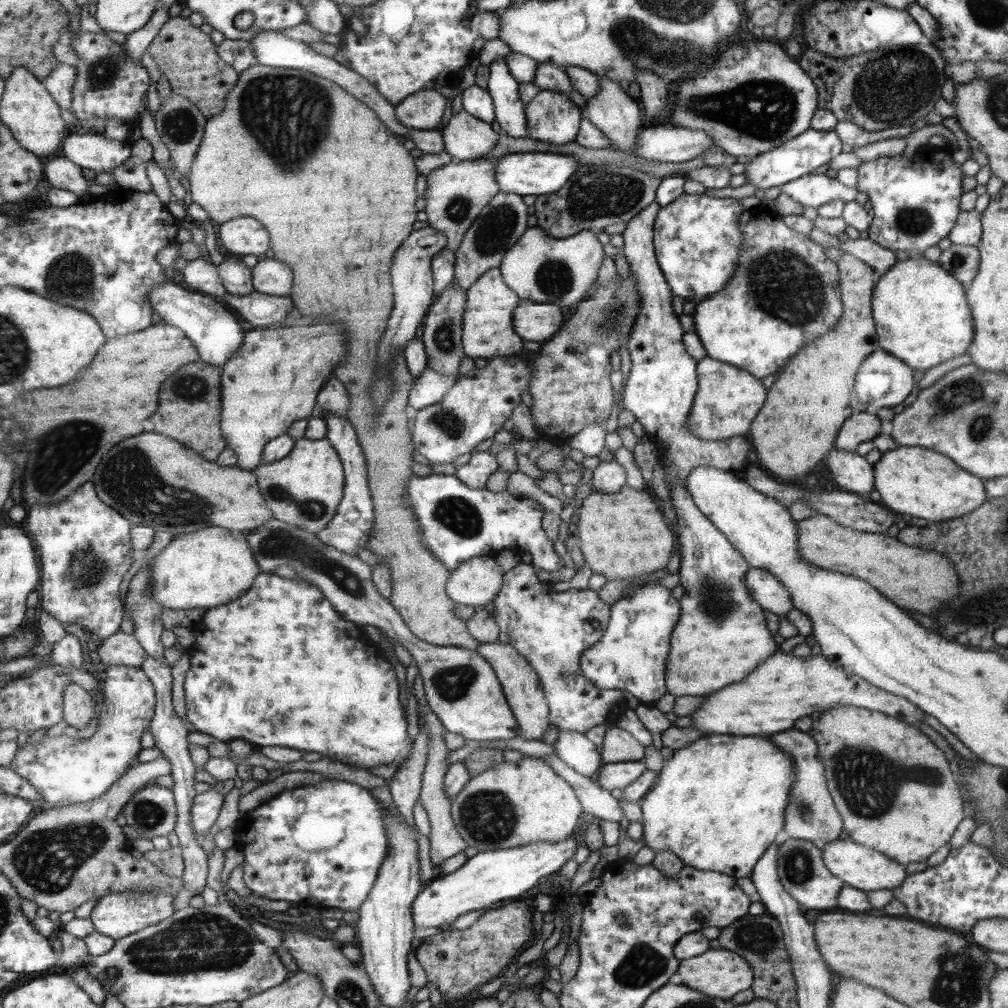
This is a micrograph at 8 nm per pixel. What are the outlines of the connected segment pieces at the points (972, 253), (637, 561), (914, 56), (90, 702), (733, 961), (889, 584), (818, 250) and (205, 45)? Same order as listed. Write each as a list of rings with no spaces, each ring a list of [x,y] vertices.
[[[952,244],[946,251],[942,250],[942,255],[938,261],[940,266],[956,274],[964,286],[976,278],[978,272],[979,251],[974,246],[962,246]]]
[[[627,484],[620,489],[620,492],[614,494],[600,494],[594,490],[583,500],[577,522],[585,564],[592,569],[593,573],[602,574],[608,580],[617,581],[634,580],[634,578],[642,578],[646,574],[662,570],[668,564],[676,542],[664,517],[660,512],[660,506],[652,500],[648,492],[638,492]]]
[[[934,43],[915,45],[892,45],[877,48],[856,56],[832,58],[813,48],[801,53],[797,60],[816,84],[817,106],[830,110],[840,120],[848,120],[868,131],[887,130],[894,126],[911,127],[934,110],[934,102],[940,98],[942,84],[946,82],[943,54],[934,48]]]
[[[76,683],[67,684],[64,688],[64,721],[75,729],[86,729],[97,711],[98,699]]]
[[[710,948],[698,956],[681,960],[679,975],[682,985],[722,1000],[731,1000],[738,992],[751,988],[755,982],[754,971],[747,959],[724,948]]]
[[[815,514],[795,523],[798,526],[797,552],[800,558],[824,570],[864,579],[904,610],[930,614],[936,606],[942,608],[950,602],[960,588],[953,562],[939,552],[908,546],[888,534],[854,530],[824,514]]]
[[[745,211],[740,218],[740,228],[743,232],[740,252],[744,252],[744,258],[739,258],[740,266],[737,266],[738,270],[733,276],[736,282],[729,282],[721,292],[698,301],[692,318],[696,334],[707,350],[708,357],[720,359],[745,371],[752,370],[756,378],[766,378],[778,372],[804,344],[823,336],[843,318],[840,266],[836,266],[836,261],[826,258],[826,248],[802,236],[802,233],[790,230],[782,220]]]
[[[180,15],[169,17],[148,47],[163,76],[169,80],[172,94],[185,96],[194,102],[206,119],[220,115],[226,104],[225,96],[235,87],[239,72],[218,56],[216,45],[209,34]]]

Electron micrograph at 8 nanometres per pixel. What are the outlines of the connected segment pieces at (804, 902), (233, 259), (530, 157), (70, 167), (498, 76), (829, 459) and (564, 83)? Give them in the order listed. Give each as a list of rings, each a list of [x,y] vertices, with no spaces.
[[[789,838],[779,844],[778,874],[783,887],[799,902],[804,908],[812,910],[824,910],[824,908],[836,908],[838,904],[838,894],[845,885],[843,879],[838,878],[828,870],[823,862],[823,850],[810,840],[800,838]]]
[[[234,255],[224,257],[224,261],[217,266],[217,269],[229,294],[246,296],[254,291],[251,268],[242,261],[241,257]]]
[[[532,151],[526,153],[510,153],[496,159],[496,182],[500,192],[521,194],[524,196],[557,193],[572,180],[578,171],[580,161],[574,156],[562,153]]]
[[[62,155],[52,160],[46,159],[46,162],[44,176],[51,187],[73,192],[79,197],[88,194],[91,182],[84,178],[81,166]]]
[[[505,57],[493,60],[488,67],[487,90],[494,99],[495,121],[513,138],[528,138],[526,106],[519,95],[520,83],[509,69]]]
[[[838,450],[828,453],[824,462],[840,488],[856,494],[869,494],[875,489],[875,467],[864,455]]]
[[[540,62],[534,83],[544,90],[555,90],[560,94],[567,94],[574,105],[584,109],[587,98],[573,87],[571,78],[566,70],[548,62]]]

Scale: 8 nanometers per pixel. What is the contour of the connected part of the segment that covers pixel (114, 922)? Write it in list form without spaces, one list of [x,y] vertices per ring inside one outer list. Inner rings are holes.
[[[157,886],[145,890],[128,890],[124,893],[110,894],[94,904],[90,920],[94,923],[95,931],[100,934],[120,939],[138,932],[147,926],[158,924],[175,912],[174,902],[176,893],[168,893]]]

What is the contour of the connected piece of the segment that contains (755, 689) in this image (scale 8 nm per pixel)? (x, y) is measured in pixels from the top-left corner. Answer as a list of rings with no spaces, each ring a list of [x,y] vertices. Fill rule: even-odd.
[[[775,653],[746,678],[744,682],[736,682],[734,686],[725,686],[716,693],[705,695],[703,705],[692,715],[692,728],[700,730],[704,734],[729,734],[748,735],[749,737],[760,737],[782,733],[794,728],[794,722],[802,716],[810,716],[812,712],[822,713],[824,710],[832,709],[833,706],[855,706],[856,708],[867,708],[886,714],[888,717],[900,719],[908,725],[918,727],[924,722],[924,711],[920,710],[916,703],[890,691],[882,690],[871,682],[863,679],[857,674],[847,674],[839,664],[830,662],[824,656],[813,656],[797,658],[792,653]]]

